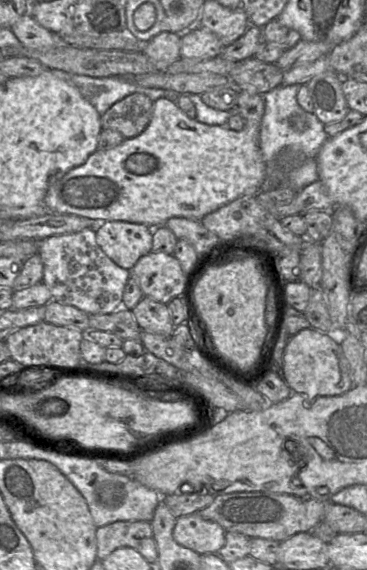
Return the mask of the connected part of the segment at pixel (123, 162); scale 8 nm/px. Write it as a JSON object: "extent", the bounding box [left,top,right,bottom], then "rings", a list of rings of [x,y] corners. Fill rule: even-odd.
{"extent":[44,90,266,227],"rings":[[[240,90],[237,107],[246,119],[246,126],[241,131],[191,119],[177,103],[160,97],[154,102],[149,125],[139,136],[125,139],[111,150],[97,150],[84,164],[71,169],[49,186],[44,198],[48,210],[55,214],[87,217],[96,224],[126,221],[149,227],[163,226],[173,217],[201,220],[207,214],[242,196],[256,196],[266,178],[266,164],[259,146],[265,101],[260,94]]]}

